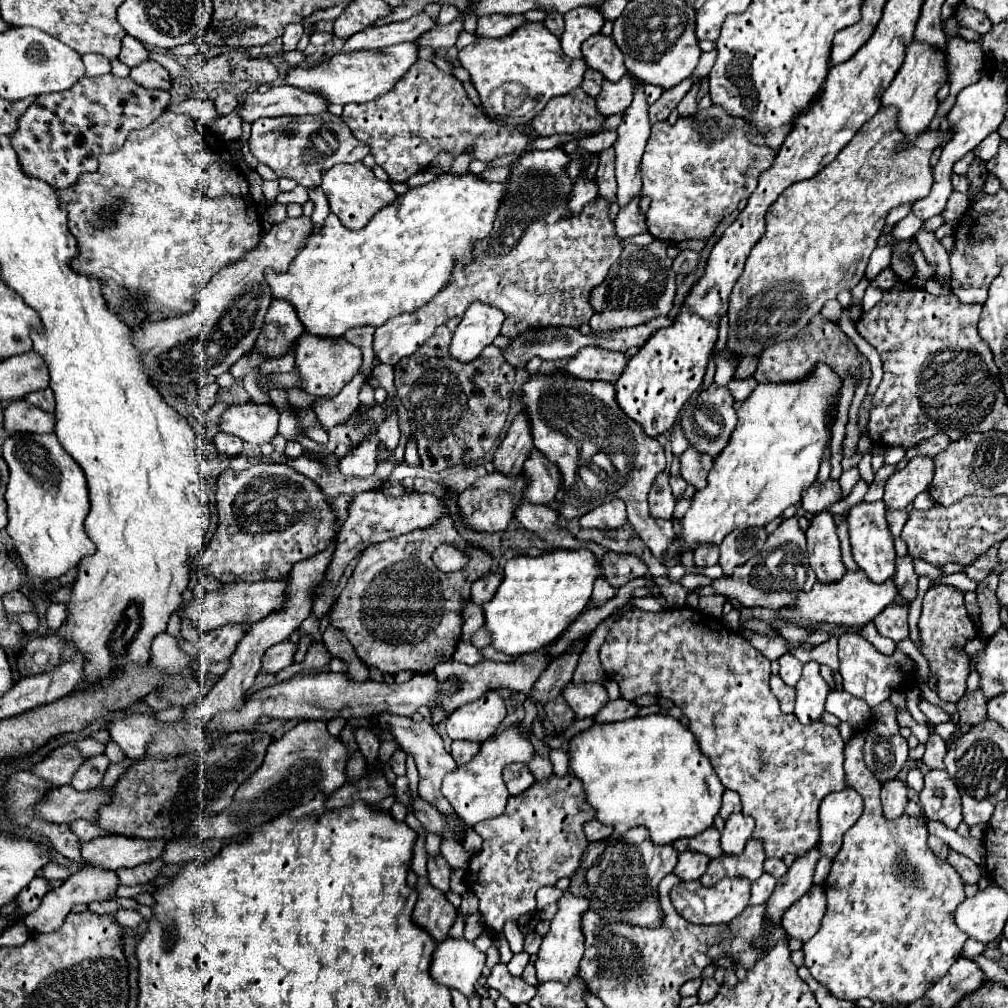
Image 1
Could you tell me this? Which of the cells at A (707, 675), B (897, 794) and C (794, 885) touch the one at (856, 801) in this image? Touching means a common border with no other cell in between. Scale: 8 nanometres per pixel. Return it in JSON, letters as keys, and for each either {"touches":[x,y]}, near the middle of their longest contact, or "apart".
{"A":{"touches":[818,810]},"B":"apart","C":{"touches":[819,848]}}

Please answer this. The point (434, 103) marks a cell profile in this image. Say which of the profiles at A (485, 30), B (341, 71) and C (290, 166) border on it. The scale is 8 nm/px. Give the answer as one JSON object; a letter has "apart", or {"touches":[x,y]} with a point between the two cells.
{"A":"apart","B":{"touches":[386,92]},"C":{"touches":[354,136]}}

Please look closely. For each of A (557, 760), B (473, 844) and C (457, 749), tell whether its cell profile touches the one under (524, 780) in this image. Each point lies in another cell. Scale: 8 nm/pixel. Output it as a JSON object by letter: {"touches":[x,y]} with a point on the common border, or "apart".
{"A":"apart","B":"apart","C":"apart"}

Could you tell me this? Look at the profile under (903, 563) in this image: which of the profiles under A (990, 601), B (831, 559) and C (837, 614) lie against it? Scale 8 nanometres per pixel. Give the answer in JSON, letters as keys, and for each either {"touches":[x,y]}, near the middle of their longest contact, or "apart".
{"A":"apart","B":"apart","C":{"touches":[897,585]}}

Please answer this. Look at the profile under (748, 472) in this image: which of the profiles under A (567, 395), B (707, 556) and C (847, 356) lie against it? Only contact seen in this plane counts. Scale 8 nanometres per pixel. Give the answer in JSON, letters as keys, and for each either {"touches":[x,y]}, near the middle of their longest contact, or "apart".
{"A":{"touches":[672,546]},"B":{"touches":[706,542]},"C":{"touches":[806,374]}}

